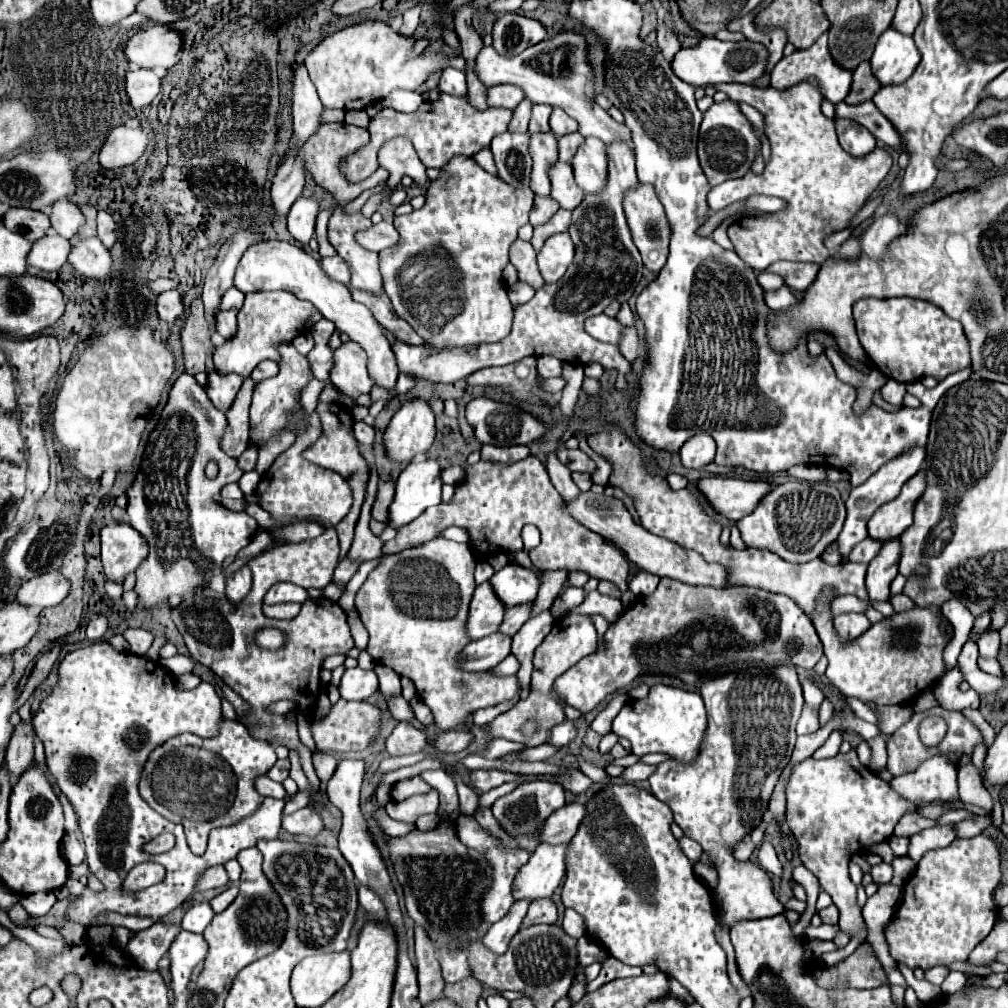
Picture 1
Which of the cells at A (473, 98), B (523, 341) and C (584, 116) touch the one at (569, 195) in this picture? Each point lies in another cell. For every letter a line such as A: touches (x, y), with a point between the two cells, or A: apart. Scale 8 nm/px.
A: apart
B: touches (580, 202)
C: apart

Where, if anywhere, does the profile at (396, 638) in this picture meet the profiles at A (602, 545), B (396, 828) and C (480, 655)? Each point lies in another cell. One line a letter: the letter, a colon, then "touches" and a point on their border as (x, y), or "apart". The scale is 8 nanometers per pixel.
A: touches (410, 547)
B: apart
C: touches (464, 670)

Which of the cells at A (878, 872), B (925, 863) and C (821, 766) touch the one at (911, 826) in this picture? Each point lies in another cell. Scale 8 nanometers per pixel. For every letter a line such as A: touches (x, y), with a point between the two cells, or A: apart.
A: apart
B: apart
C: touches (900, 818)

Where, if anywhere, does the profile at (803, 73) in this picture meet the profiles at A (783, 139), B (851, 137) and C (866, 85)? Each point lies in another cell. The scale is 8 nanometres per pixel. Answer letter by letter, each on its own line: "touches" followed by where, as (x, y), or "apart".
A: touches (801, 83)
B: apart
C: touches (850, 86)

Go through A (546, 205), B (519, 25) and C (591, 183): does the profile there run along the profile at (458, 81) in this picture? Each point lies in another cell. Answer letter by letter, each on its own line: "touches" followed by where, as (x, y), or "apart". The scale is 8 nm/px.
A: apart
B: apart
C: apart

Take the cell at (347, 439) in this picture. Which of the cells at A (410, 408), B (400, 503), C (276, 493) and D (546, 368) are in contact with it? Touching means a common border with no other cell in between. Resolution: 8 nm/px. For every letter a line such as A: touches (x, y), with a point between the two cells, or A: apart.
A: apart
B: apart
C: touches (329, 468)
D: apart

